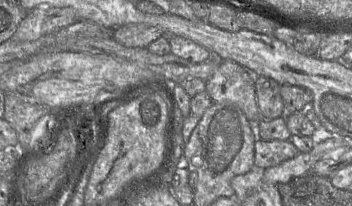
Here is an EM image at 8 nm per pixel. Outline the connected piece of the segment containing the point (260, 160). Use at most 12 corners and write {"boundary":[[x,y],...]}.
{"boundary":[[263,140],[254,145],[254,165],[267,169],[294,158],[290,140]]}

